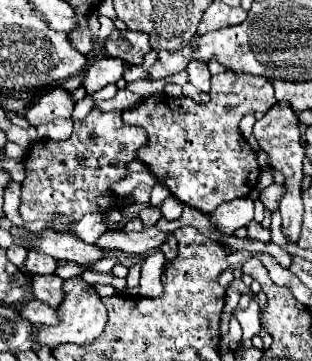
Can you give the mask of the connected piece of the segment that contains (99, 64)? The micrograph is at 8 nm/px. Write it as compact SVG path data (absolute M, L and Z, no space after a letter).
M101 57L101 59L93 61L93 63L87 67L87 71L85 71L83 79L81 79L81 87L83 87L89 95L93 95L95 91L103 89L105 85L117 83L117 79L123 77L123 73L125 73L127 67L129 67L129 65L123 63L121 59Z

